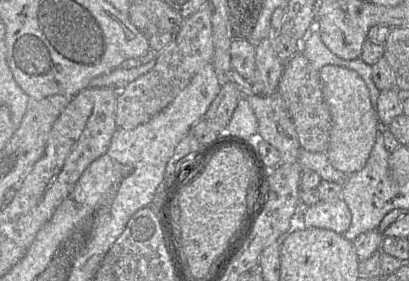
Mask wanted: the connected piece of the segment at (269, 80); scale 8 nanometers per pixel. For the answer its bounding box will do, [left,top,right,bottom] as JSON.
[252,37,284,96]

